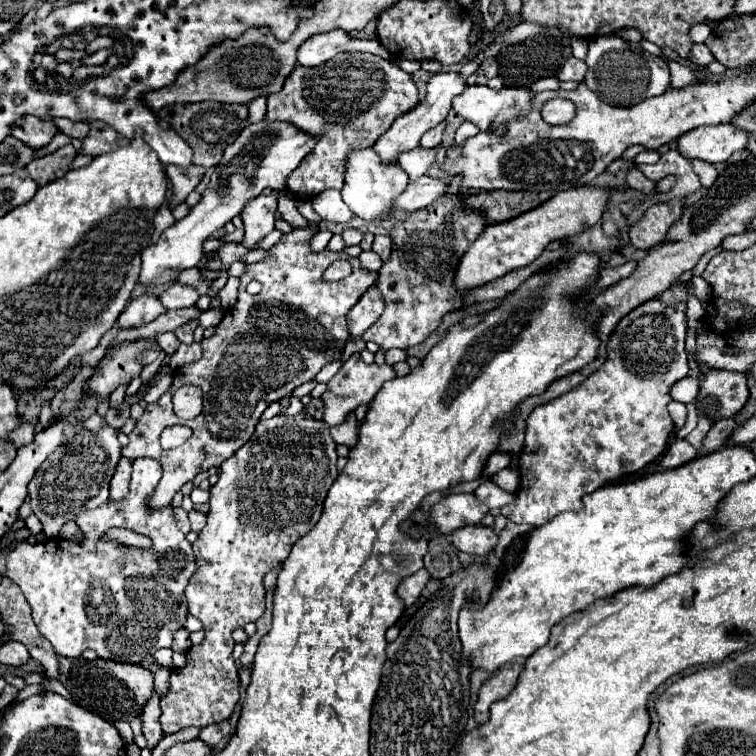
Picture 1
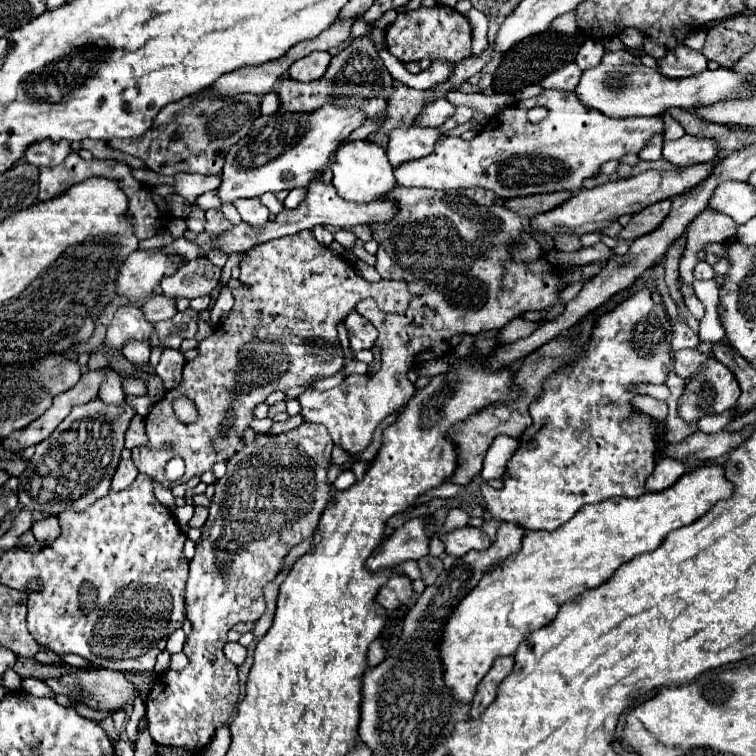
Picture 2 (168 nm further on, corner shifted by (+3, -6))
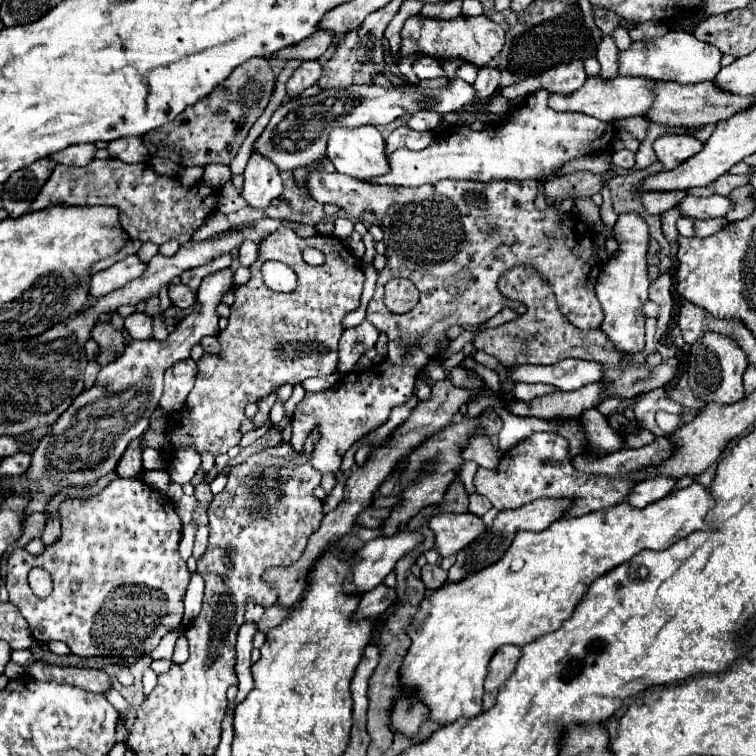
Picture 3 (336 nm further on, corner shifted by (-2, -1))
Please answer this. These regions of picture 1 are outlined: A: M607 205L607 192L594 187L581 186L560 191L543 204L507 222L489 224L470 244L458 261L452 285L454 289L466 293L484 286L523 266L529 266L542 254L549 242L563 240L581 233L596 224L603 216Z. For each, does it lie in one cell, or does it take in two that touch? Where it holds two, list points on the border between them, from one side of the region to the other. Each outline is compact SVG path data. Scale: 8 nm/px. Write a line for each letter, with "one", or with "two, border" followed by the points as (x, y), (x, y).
A: one

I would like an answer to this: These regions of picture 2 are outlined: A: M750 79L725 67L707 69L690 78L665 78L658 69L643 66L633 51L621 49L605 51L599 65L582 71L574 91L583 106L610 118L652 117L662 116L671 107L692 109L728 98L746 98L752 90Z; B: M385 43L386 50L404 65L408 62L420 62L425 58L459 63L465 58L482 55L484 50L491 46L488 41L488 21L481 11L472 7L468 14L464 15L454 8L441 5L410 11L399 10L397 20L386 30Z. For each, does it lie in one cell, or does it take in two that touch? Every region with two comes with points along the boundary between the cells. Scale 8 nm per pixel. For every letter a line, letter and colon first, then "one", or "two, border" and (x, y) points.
A: one
B: two, border (466, 15), (466, 19), (471, 24), (470, 56)

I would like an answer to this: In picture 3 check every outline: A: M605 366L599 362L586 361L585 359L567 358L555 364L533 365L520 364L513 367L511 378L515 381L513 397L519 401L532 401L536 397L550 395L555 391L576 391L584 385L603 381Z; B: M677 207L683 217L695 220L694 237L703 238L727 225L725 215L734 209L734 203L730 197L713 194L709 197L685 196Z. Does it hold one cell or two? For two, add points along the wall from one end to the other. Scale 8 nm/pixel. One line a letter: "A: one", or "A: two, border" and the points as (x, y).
A: two, border (515, 382), (543, 382), (551, 384), (558, 389)
B: two, border (724, 217), (709, 218), (695, 220)

